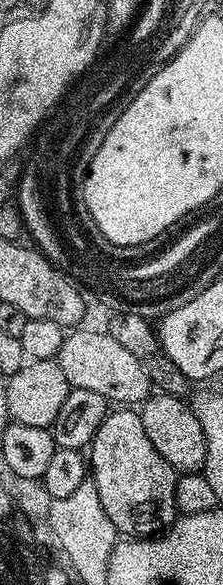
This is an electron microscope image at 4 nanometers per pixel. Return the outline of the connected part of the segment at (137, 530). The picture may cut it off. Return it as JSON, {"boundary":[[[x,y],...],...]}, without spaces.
{"boundary":[[[110,410],[87,448],[87,463],[103,512],[122,536],[156,537],[178,519],[175,505],[178,472],[155,453],[155,445],[151,445],[136,410]]]}

